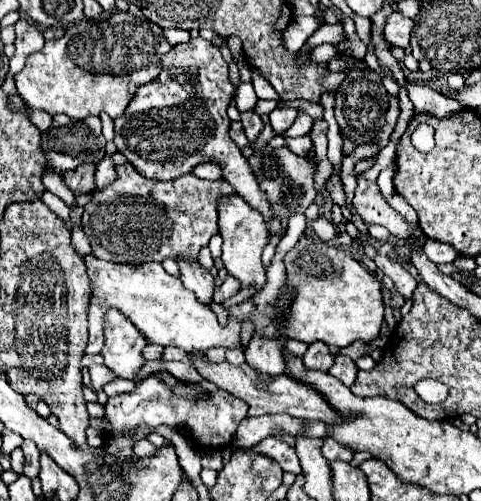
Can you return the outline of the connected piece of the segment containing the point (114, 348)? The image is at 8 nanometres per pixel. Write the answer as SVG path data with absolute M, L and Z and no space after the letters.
M109 311L107 313L107 321L105 321L105 345L101 355L105 357L105 365L117 373L117 377L123 379L135 379L137 371L143 367L145 359L141 355L143 347L147 345L147 339L139 333L139 329L127 321L119 311Z

